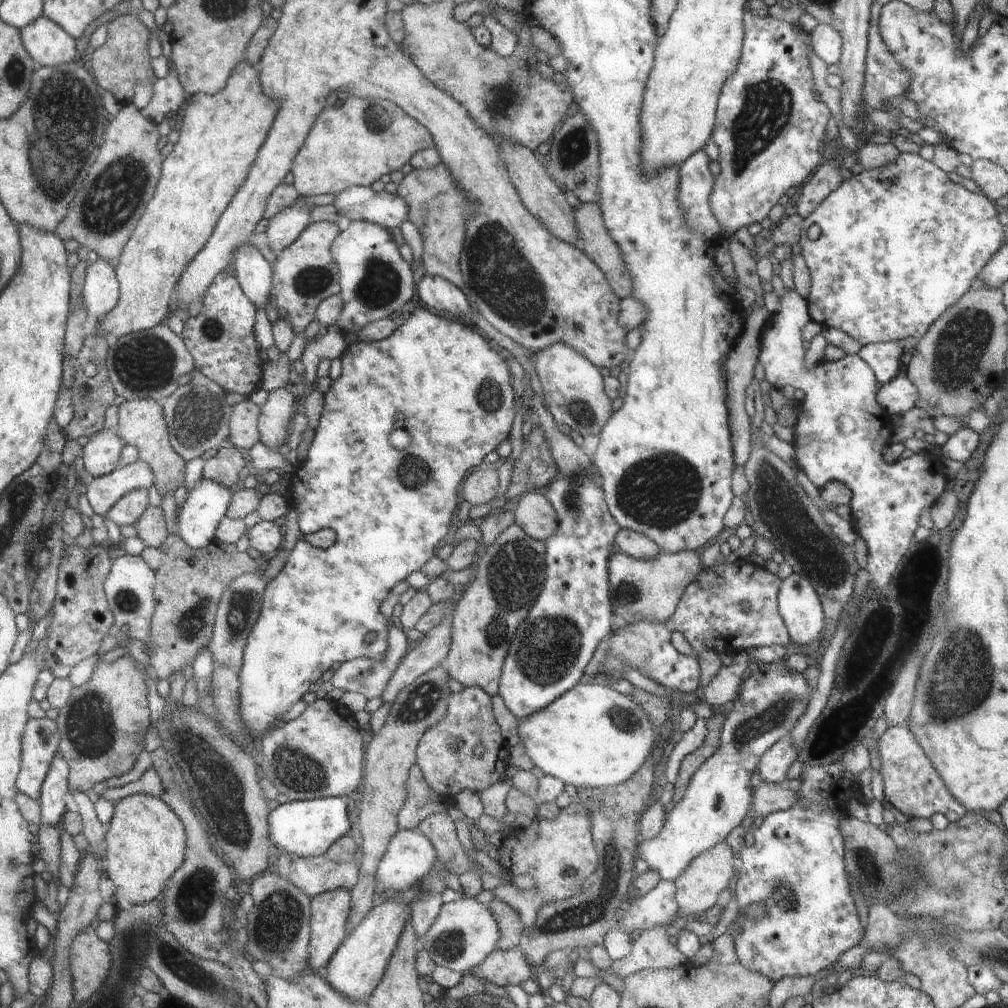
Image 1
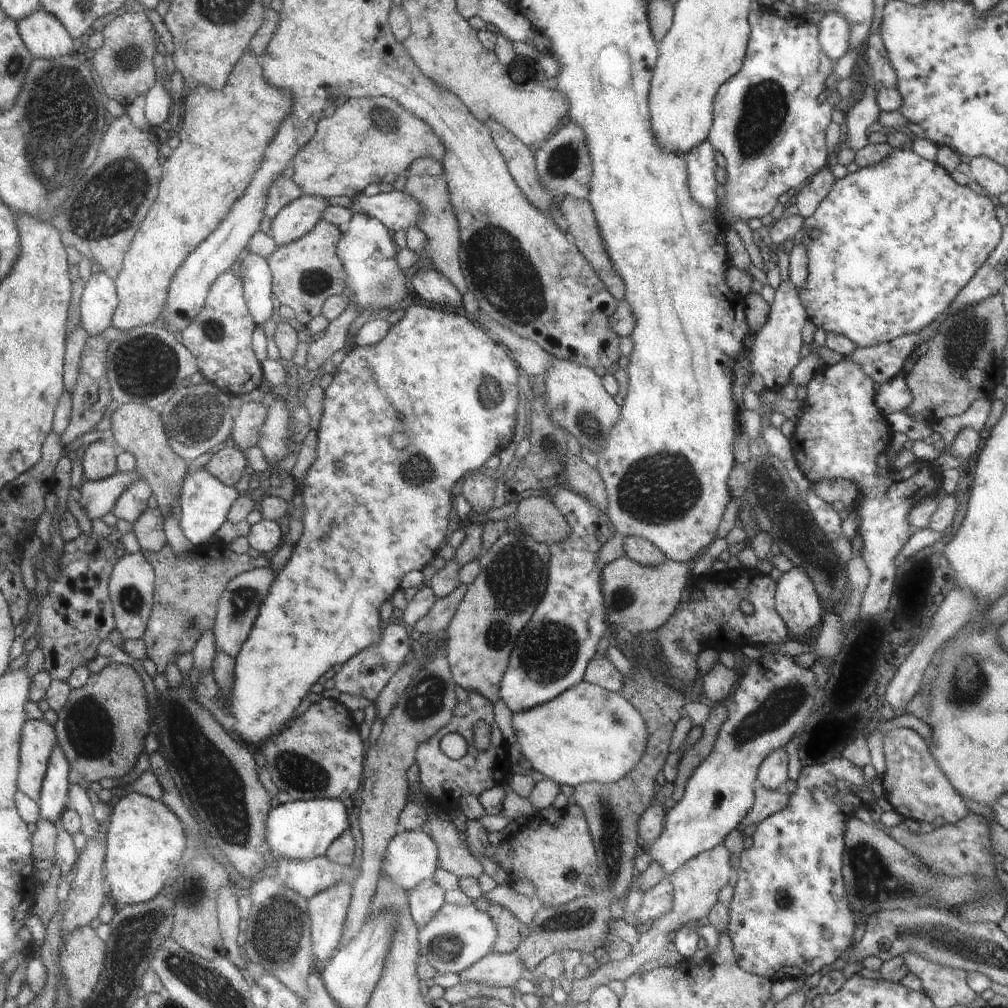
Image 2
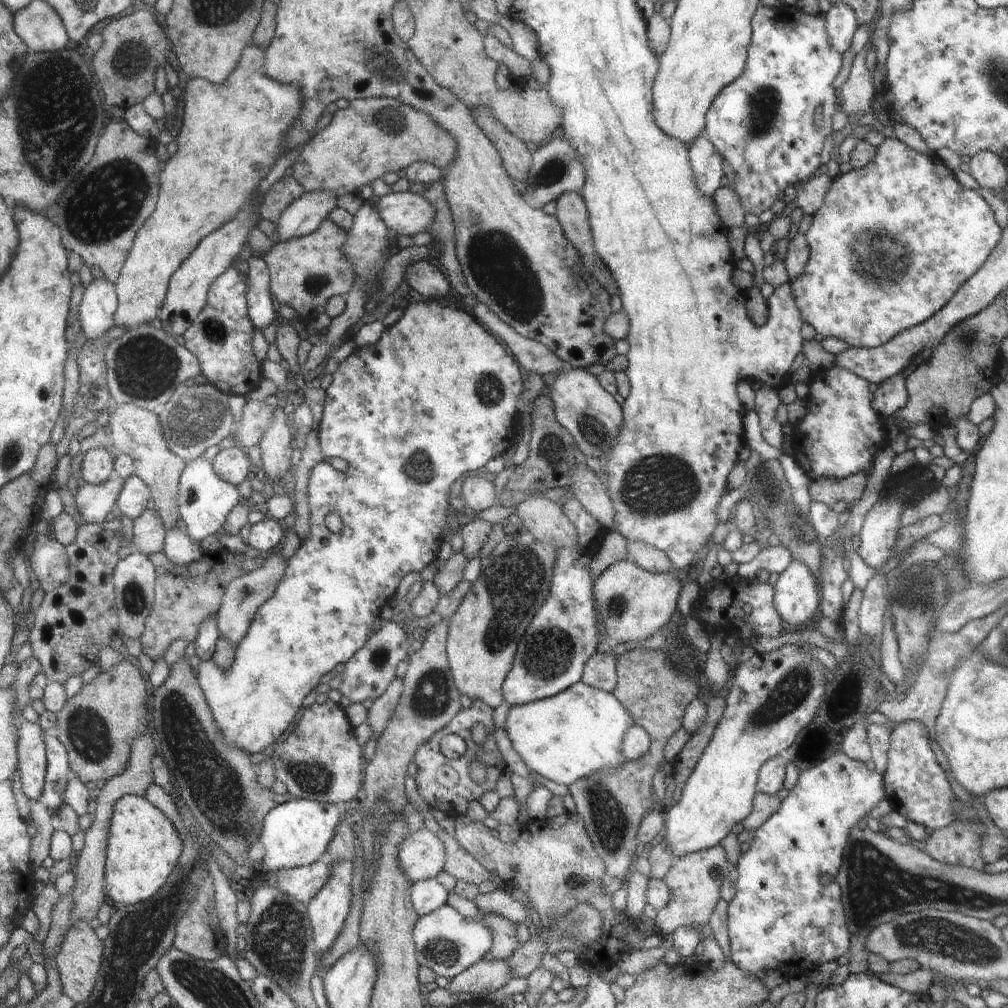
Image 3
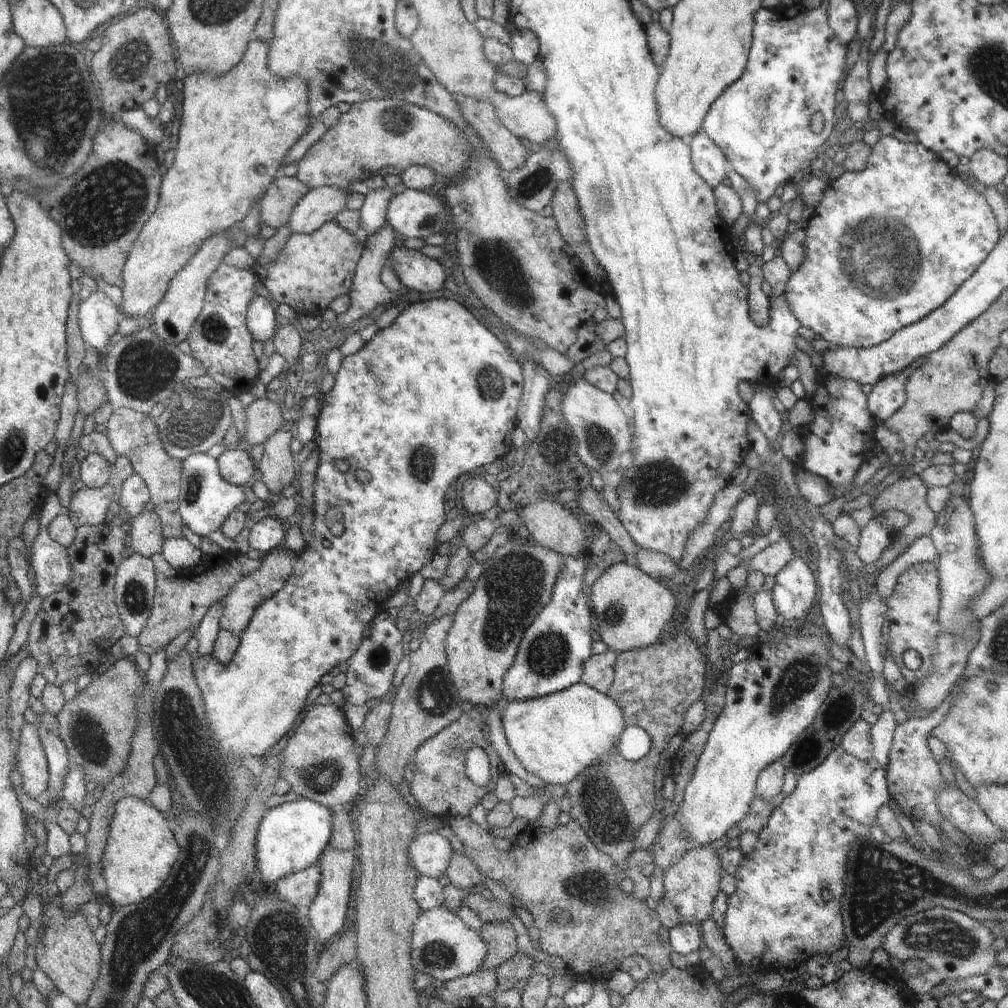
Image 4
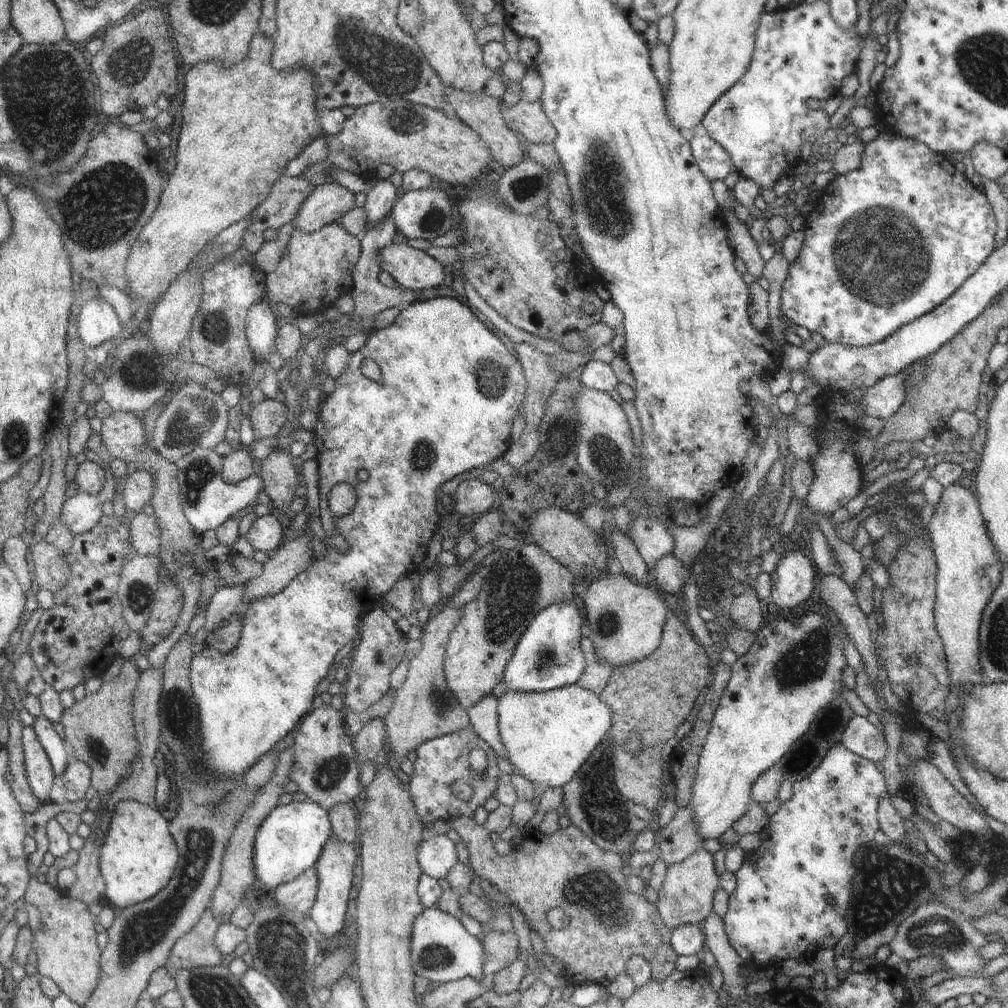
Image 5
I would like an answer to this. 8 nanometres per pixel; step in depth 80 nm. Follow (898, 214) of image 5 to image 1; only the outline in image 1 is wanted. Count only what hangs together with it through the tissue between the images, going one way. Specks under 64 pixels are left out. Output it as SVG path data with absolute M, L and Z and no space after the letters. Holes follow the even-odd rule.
M900 153L895 161L886 163L883 167L863 170L859 175L852 175L830 194L814 210L810 216L803 219L804 230L800 233L799 244L805 263L811 274L811 285L807 302L810 304L812 320L820 324L822 328L836 328L846 332L850 338L862 345L868 343L887 343L904 340L904 338L922 338L930 330L932 324L948 308L955 305L967 290L975 286L978 276L985 268L988 261L1002 248L1006 242L1006 229L998 222L998 212L994 204L988 204L988 197L984 193L976 193L956 186L952 180L946 178L943 170L932 161L927 161L918 153ZM816 224L820 228L820 236L816 240L810 240L806 230Z

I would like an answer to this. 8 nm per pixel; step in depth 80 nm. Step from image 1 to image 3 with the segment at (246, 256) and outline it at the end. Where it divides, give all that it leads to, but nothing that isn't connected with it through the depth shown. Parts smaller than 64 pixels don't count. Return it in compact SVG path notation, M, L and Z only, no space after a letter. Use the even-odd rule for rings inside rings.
M250 256L248 266L247 311L250 312L252 326L264 333L278 314L271 298L269 269L261 256Z

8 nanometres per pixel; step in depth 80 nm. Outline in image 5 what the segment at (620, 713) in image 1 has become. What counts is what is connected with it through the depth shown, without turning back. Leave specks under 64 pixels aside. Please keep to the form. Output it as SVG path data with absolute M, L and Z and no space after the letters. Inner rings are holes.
M577 684L542 692L506 690L497 696L497 713L511 766L539 789L567 785L611 727L610 707Z

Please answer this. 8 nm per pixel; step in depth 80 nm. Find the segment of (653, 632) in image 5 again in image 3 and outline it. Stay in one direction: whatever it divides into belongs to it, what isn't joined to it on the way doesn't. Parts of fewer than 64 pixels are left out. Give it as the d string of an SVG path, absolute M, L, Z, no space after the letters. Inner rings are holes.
M620 560L608 566L596 578L596 606L599 607L600 624L604 626L607 639L612 636L618 643L646 640L652 632L660 630L676 610L678 592L682 586L677 573L676 568L666 572L648 572L632 560Z

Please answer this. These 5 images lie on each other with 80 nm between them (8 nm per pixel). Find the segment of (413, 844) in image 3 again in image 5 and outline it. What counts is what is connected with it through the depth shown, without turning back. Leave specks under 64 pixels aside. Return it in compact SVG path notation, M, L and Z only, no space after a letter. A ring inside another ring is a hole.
M437 835L424 841L417 858L423 872L436 880L446 879L450 869L458 862L456 845L446 835Z

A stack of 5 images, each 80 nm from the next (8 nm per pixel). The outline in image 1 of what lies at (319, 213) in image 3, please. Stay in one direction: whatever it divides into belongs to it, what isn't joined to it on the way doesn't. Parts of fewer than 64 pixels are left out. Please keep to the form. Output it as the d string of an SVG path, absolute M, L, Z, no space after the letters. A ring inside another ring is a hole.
M298 201L269 218L265 233L267 244L275 254L287 249L311 224L312 206Z

